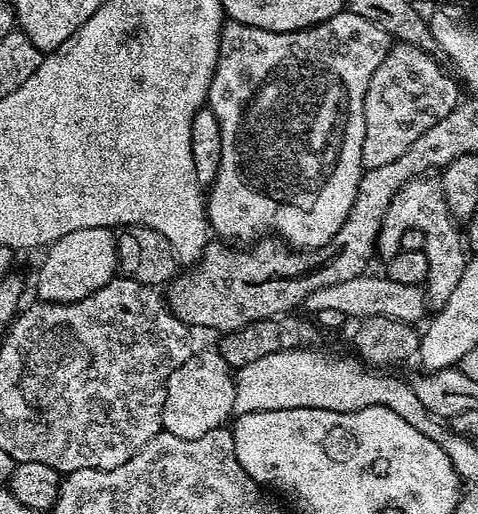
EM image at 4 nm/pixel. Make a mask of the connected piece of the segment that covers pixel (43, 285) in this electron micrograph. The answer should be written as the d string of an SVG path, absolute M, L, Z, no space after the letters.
M85 227L81 231L69 231L52 245L46 246L39 274L35 277L38 300L53 303L75 303L85 299L93 291L101 291L117 275L119 260L115 246L115 233L101 227Z

